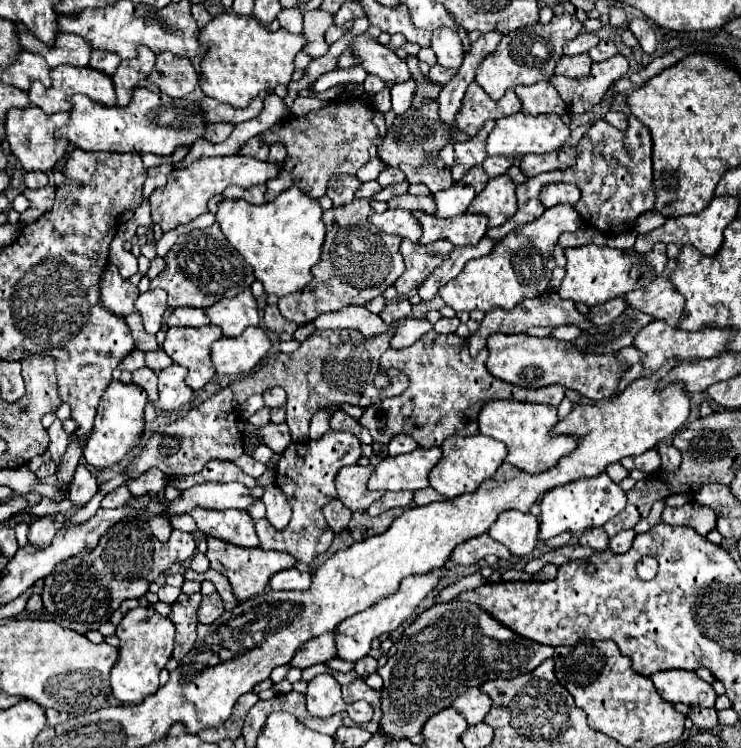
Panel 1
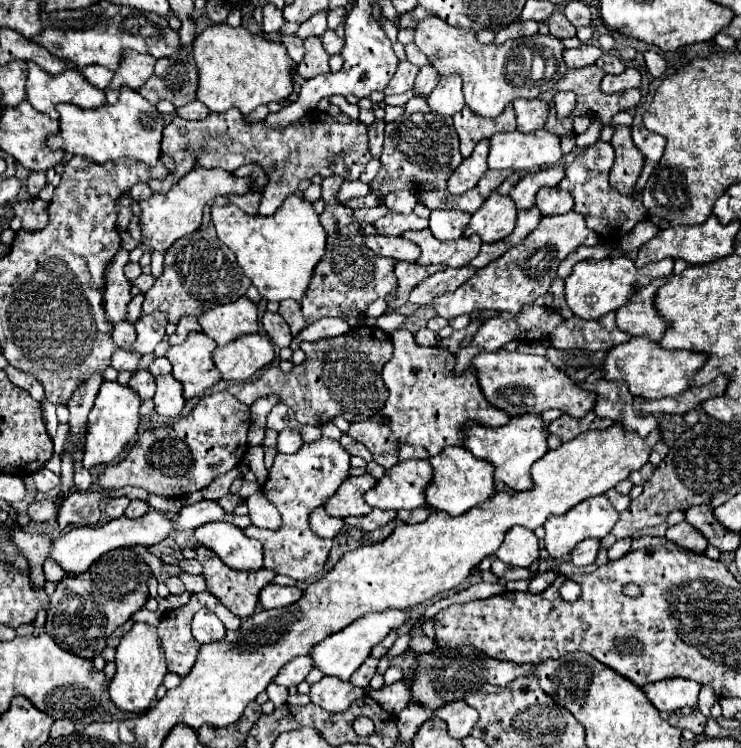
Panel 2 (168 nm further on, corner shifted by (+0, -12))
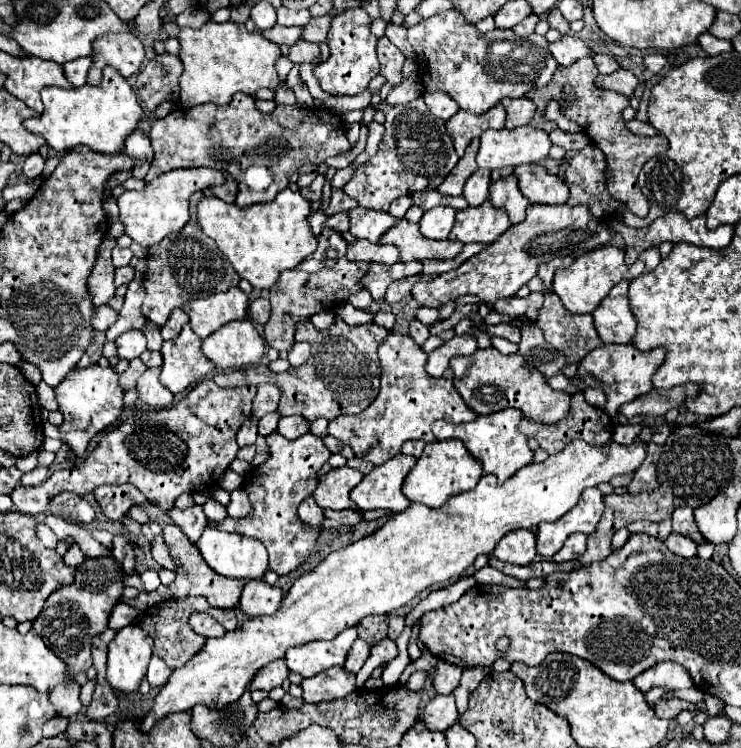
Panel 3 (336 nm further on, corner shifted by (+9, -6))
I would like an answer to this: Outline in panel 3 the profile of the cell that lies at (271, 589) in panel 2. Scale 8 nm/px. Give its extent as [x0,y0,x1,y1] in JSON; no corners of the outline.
[239,580,283,618]

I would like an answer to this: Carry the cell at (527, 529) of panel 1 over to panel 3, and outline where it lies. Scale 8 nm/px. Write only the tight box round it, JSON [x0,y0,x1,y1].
[493,530,537,566]

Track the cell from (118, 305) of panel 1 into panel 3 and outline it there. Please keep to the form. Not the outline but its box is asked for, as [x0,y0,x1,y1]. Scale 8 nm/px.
[87,238,115,306]

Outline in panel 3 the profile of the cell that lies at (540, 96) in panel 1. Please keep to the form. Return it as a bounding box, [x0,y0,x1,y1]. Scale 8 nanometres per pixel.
[501,98,535,128]

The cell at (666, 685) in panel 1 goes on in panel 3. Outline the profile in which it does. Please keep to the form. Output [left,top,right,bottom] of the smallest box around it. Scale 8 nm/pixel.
[633,662,693,692]

